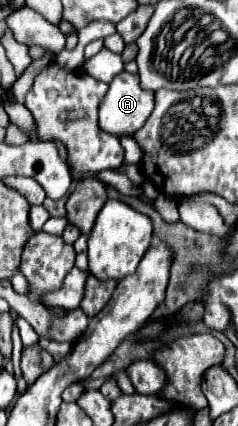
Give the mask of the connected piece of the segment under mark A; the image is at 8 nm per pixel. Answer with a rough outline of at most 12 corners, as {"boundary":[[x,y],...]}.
{"boundary":[[122,70],[98,106],[98,126],[114,136],[140,130],[154,92]]}

